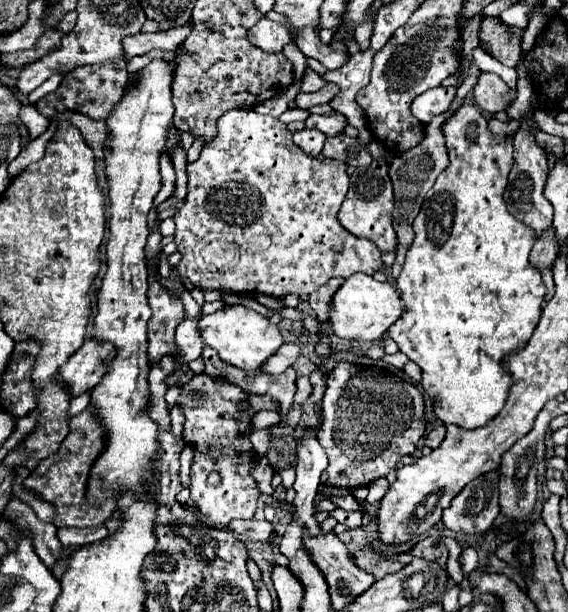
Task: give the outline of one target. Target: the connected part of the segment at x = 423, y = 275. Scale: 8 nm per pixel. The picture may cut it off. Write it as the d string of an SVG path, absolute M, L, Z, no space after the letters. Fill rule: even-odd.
M462 105L460 111L456 115L452 115L452 119L448 119L448 123L444 125L444 135L446 135L446 147L448 147L448 155L450 155L450 165L440 173L440 177L436 179L434 187L428 191L424 205L418 213L418 217L414 219L414 243L406 253L406 263L402 267L400 277L396 279L398 289L402 293L402 299L408 307L408 311L400 317L398 323L394 323L388 329L388 337L392 337L398 345L398 349L410 359L414 361L420 371L422 371L422 381L420 385L424 387L424 391L432 397L432 401L438 405L434 411L436 417L444 423L444 425L458 425L462 429L476 429L480 425L486 425L492 417L496 417L496 413L504 407L506 397L508 397L508 389L512 385L512 377L508 373L508 367L504 363L504 357L510 351L516 351L520 347L524 347L524 343L530 339L532 331L536 329L536 323L540 319L540 311L544 305L544 297L546 297L546 285L540 277L540 271L536 271L536 267L530 265L528 257L530 257L530 249L534 245L534 229L516 221L508 209L504 207L502 201L502 193L504 193L504 183L508 181L508 173L512 169L512 139L510 137L496 137L494 133L488 131L486 127L486 119L480 113L478 105Z

